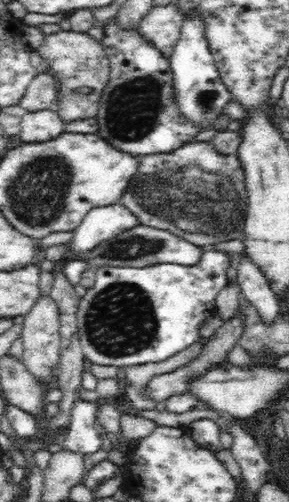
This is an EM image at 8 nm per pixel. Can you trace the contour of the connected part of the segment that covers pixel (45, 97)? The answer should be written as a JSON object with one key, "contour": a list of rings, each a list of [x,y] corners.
{"contour":[[[48,71],[40,73],[27,86],[27,91],[24,92],[19,106],[24,108],[27,113],[53,109],[57,100],[56,90],[54,89],[57,81]]]}

